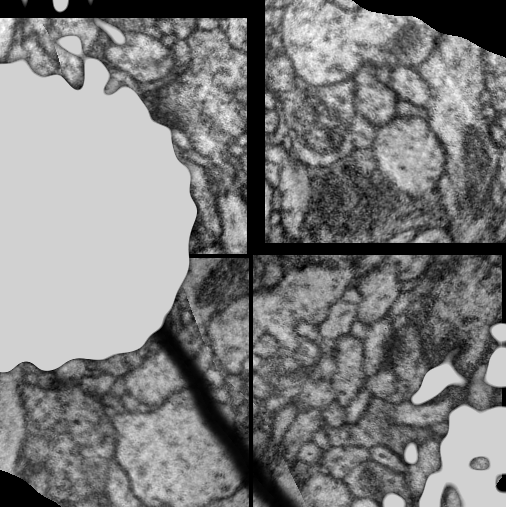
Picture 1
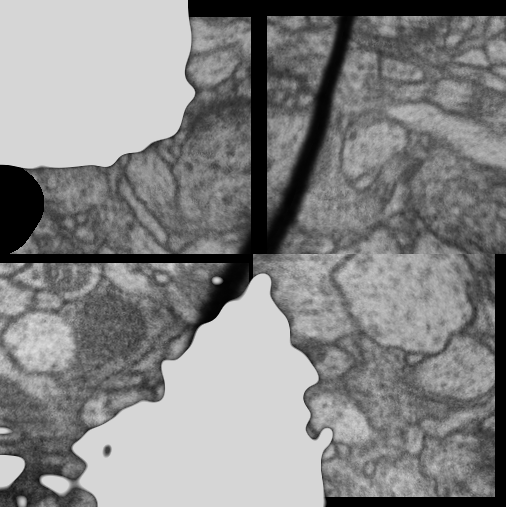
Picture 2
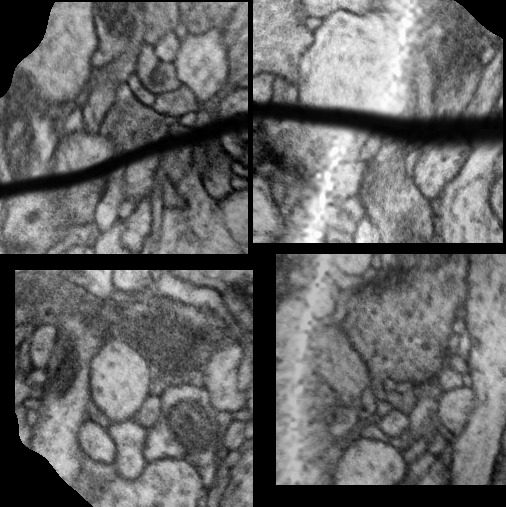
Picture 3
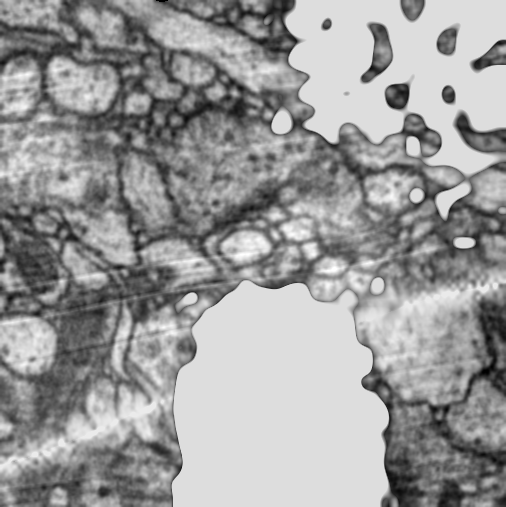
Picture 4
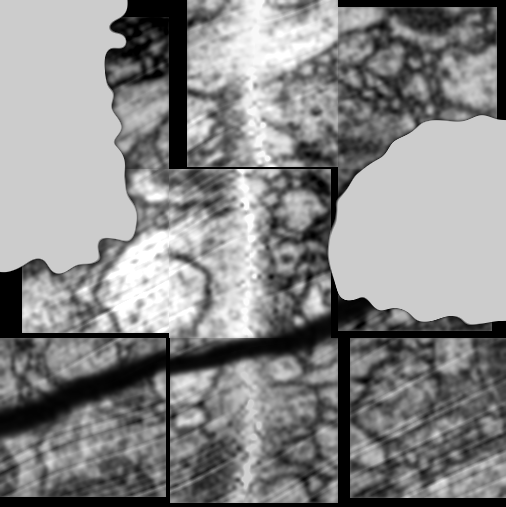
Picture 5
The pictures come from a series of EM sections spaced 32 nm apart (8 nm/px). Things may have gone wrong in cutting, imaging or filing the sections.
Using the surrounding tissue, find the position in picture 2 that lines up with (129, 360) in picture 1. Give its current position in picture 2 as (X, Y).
(363, 225)

